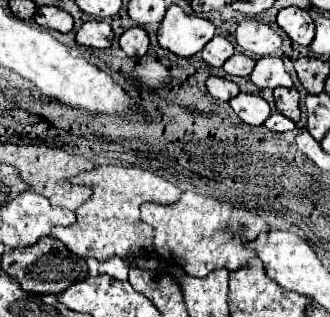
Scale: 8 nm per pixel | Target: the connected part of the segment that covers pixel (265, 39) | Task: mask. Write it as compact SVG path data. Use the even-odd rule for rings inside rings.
M246 17L236 27L236 43L252 57L266 57L280 53L282 37L274 33L268 23Z

